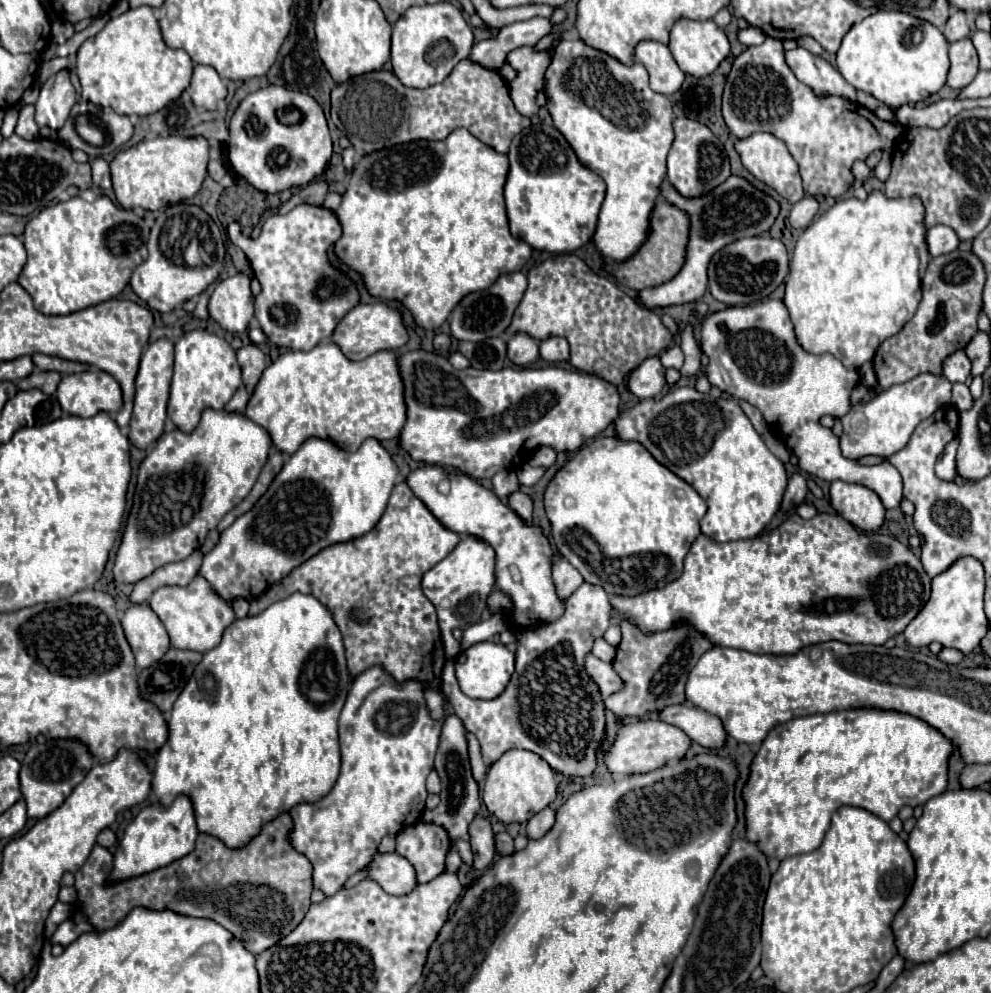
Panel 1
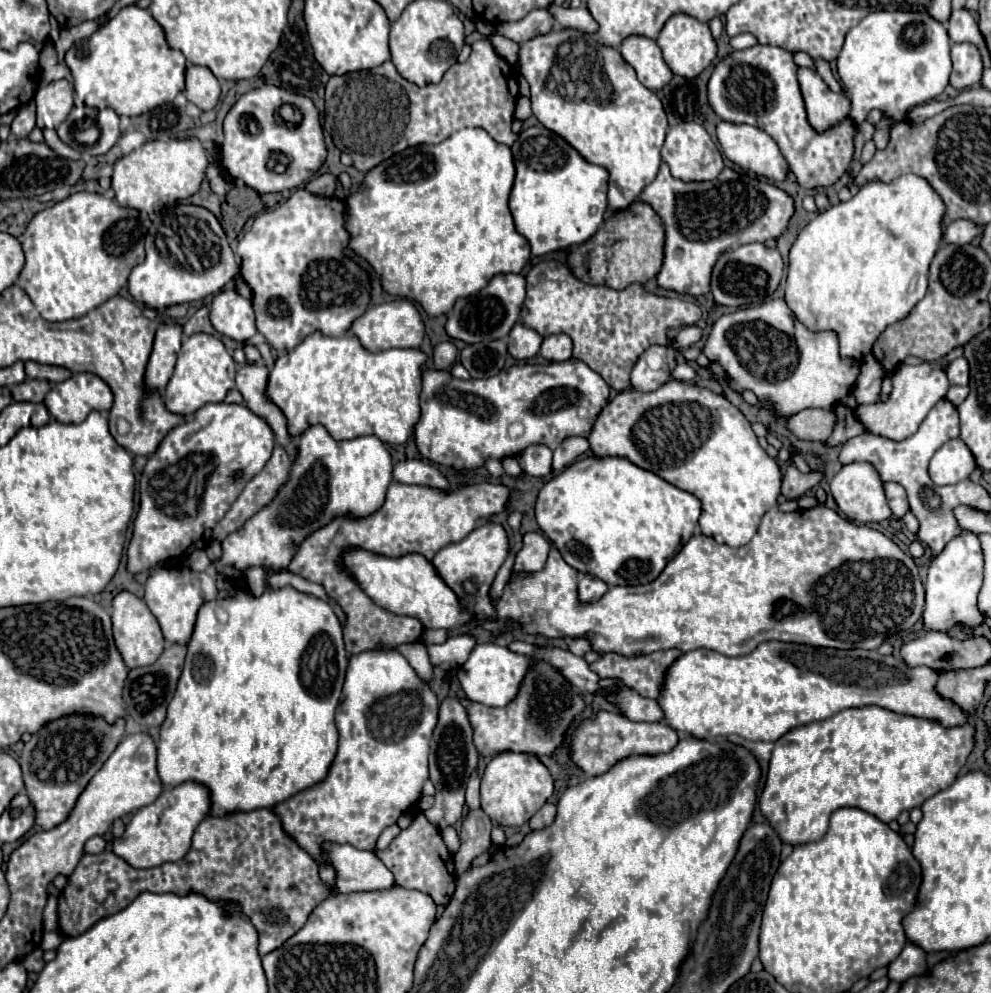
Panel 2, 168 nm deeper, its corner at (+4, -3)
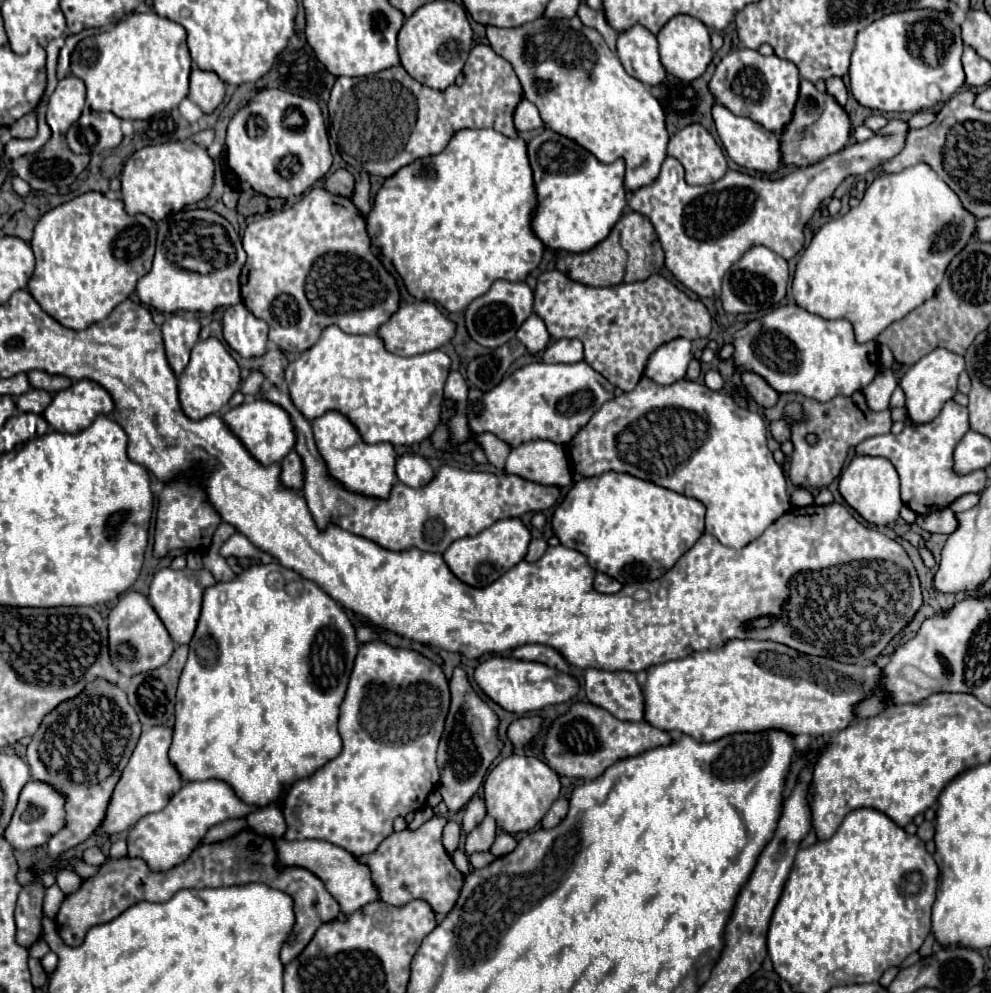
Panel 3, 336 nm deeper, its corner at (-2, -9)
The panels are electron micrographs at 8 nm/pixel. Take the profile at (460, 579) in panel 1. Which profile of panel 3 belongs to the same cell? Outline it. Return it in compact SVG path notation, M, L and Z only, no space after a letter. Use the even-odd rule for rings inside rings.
M518 518L498 520L478 536L460 538L452 542L444 552L444 560L452 570L452 574L460 578L464 584L472 588L486 588L492 582L496 582L504 572L508 572L512 566L516 566L520 560L524 560L528 542L530 542L530 532ZM482 564L484 564L484 576L482 576Z

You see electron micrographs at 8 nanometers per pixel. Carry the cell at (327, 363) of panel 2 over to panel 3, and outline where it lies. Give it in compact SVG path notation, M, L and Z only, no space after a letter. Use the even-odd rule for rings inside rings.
M328 326L312 348L302 352L300 358L288 364L286 384L294 406L304 414L306 420L316 420L322 414L336 410L348 416L348 420L356 426L366 444L388 442L394 446L410 446L428 438L438 426L444 398L444 382L448 372L450 372L450 358L440 350L402 358L386 352L382 340L376 334L352 336L342 332L338 326Z

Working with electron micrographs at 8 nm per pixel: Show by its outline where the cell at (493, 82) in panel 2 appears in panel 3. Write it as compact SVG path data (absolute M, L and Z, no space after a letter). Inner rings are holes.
M478 44L472 48L466 64L464 64L464 84L450 86L444 92L432 90L414 78L402 66L394 66L370 76L362 78L346 78L340 76L332 88L328 112L330 112L330 128L336 130L338 136L338 152L344 162L354 166L356 170L366 170L372 176L392 176L402 166L414 162L416 158L424 158L430 154L438 154L446 148L450 138L464 128L492 128L508 138L516 138L518 132L512 124L514 108L522 100L522 86L512 70L510 62L500 58L490 46Z

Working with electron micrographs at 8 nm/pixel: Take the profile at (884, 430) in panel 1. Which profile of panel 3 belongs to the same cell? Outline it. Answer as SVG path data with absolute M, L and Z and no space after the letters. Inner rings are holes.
M936 348L934 352L930 352L928 356L924 356L914 366L908 368L908 372L900 380L900 388L904 390L906 410L908 410L908 418L912 420L912 424L916 426L928 424L940 414L944 402L954 398L956 382L962 370L964 370L964 356L948 352L944 348Z

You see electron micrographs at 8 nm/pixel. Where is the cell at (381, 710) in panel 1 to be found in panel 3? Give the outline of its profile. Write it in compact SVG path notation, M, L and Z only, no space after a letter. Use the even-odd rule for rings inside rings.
M386 642L362 644L356 656L356 668L350 674L346 698L340 706L338 730L344 748L314 776L298 780L288 790L282 808L288 824L284 840L326 840L346 848L356 858L372 854L378 844L392 834L394 818L420 810L428 794L438 786L436 748L444 730L448 706L450 690L440 666L414 650L392 648Z

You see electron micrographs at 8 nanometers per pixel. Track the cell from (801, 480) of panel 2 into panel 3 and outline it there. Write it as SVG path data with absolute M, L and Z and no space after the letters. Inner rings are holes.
M856 392L848 398L844 396L836 396L830 402L816 402L812 398L806 398L802 394L780 394L780 400L776 406L766 408L764 414L770 420L782 420L784 408L788 402L798 402L802 406L802 420L800 422L792 422L790 424L790 440L794 444L794 452L790 458L790 480L794 486L798 488L820 488L820 486L828 486L834 478L840 476L840 470L844 466L846 454L850 450L852 444L860 444L864 438L870 436L878 436L878 434L888 434L892 428L892 420L890 420L890 410L884 412L874 412L868 408L862 392ZM808 432L814 432L818 436L818 444L810 446L804 436Z

